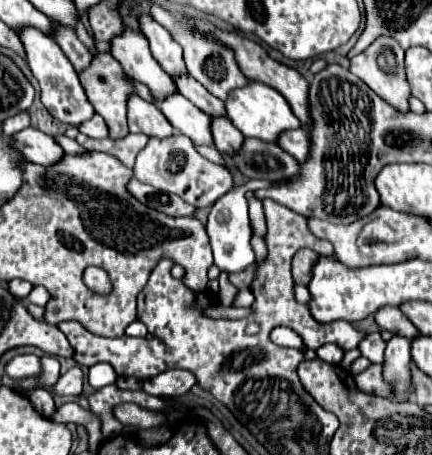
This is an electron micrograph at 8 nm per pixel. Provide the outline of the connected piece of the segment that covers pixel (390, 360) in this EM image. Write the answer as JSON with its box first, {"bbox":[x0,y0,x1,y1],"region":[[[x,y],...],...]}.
{"bbox":[384,335,412,395],"region":[[[392,335],[386,347],[386,359],[384,359],[384,377],[388,381],[396,383],[396,391],[400,395],[412,395],[412,385],[410,385],[410,341],[402,335]]]}

